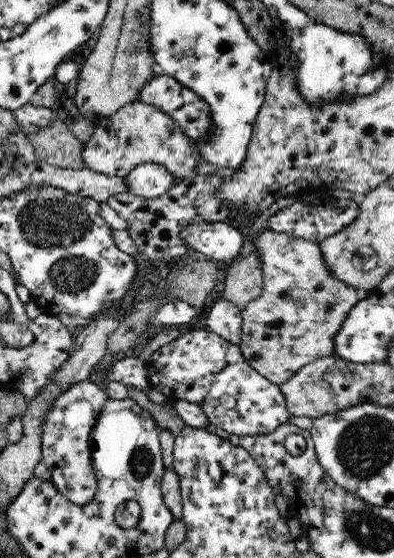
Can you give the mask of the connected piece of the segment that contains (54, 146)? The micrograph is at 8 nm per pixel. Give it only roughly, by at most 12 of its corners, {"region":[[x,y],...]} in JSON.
{"region":[[58,117],[27,139],[59,169],[86,169],[84,143]]}

